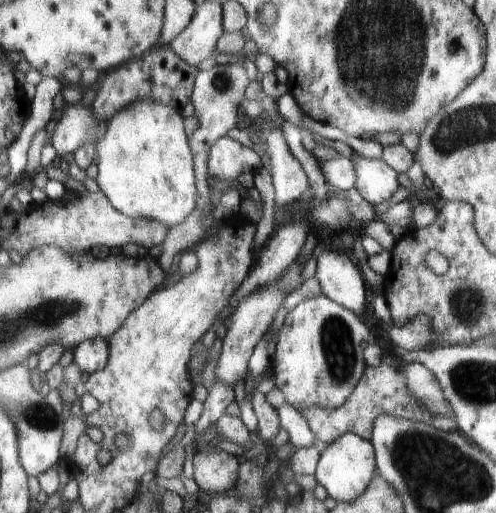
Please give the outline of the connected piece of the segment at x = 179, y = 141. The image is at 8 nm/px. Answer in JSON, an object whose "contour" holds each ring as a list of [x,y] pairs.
{"contour":[[[154,100],[136,102],[119,111],[109,122],[107,132],[98,143],[97,181],[100,189],[109,195],[113,204],[133,218],[146,218],[165,223],[168,227],[182,223],[195,210],[197,181],[194,181],[195,163],[182,117],[170,104]]]}

